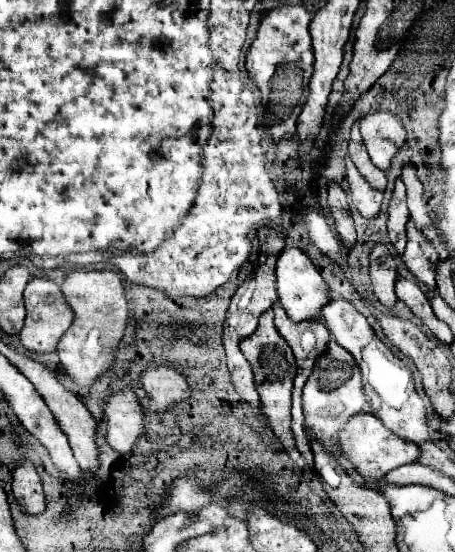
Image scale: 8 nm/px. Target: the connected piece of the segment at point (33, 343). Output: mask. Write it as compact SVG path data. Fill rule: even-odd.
M32 278L24 290L24 306L26 306L26 322L20 332L20 340L28 350L34 352L52 352L56 350L58 340L68 330L72 322L72 310L68 308L60 286L50 278Z

